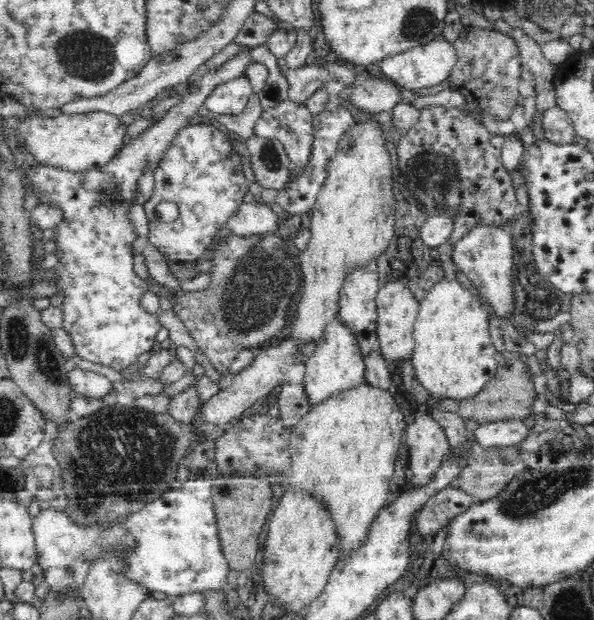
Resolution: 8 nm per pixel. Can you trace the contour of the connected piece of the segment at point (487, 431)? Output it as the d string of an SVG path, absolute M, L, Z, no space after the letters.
M517 419L481 423L474 430L477 443L485 449L497 446L518 446L529 433L531 429L527 427L527 423Z

